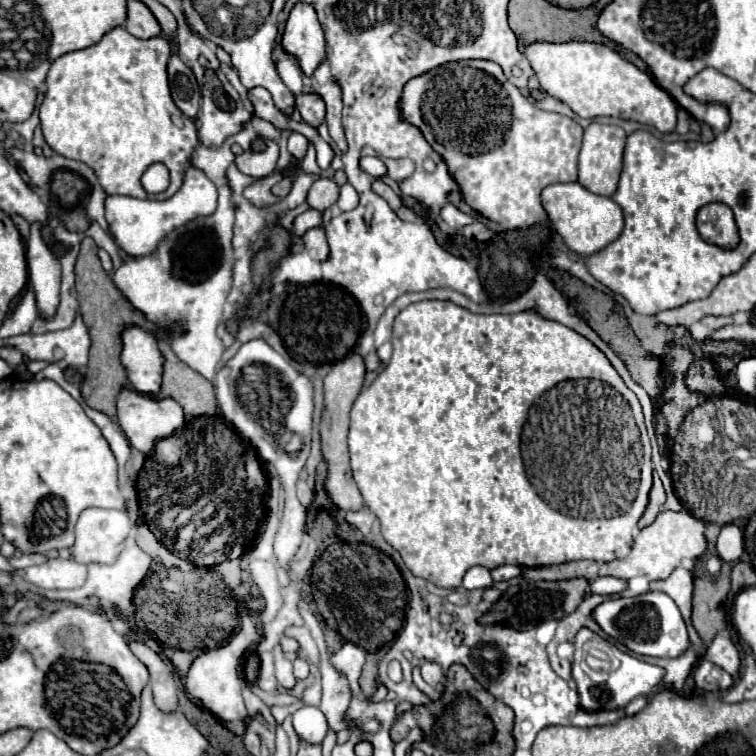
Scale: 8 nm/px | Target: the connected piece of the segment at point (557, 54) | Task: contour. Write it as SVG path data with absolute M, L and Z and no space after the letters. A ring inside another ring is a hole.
M532 43L524 49L542 89L564 101L576 115L594 117L618 117L644 125L652 125L662 133L670 133L676 127L676 101L636 65L620 57L616 51L600 43Z

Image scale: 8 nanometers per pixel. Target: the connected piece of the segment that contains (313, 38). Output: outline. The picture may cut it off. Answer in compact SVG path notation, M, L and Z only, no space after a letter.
M298 1L292 7L282 35L282 47L298 59L306 75L312 75L314 69L324 61L326 57L324 31L312 5Z

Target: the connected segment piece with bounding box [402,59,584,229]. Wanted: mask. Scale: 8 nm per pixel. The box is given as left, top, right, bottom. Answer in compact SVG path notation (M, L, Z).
M456 61L410 79L402 93L402 113L406 121L424 133L434 151L446 159L464 201L482 217L500 223L504 229L526 229L534 223L546 223L548 215L540 199L542 189L552 183L578 179L576 161L584 129L570 117L530 105L494 61Z

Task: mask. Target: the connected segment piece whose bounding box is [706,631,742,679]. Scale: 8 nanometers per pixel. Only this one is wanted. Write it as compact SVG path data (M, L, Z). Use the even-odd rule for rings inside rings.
M720 631L714 641L710 643L710 647L706 649L706 659L712 661L714 665L722 667L726 673L730 673L734 679L740 677L740 653L736 643L732 641L730 635L724 635L724 631Z

